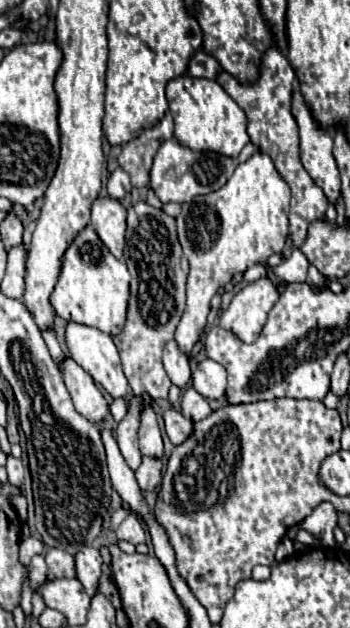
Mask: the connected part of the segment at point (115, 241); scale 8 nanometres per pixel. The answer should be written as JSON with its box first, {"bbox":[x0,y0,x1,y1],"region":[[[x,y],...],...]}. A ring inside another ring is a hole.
{"bbox":[91,198,125,258],"region":[[[97,198],[91,208],[91,224],[115,258],[121,258],[125,248],[125,214],[121,202],[113,198]]]}

